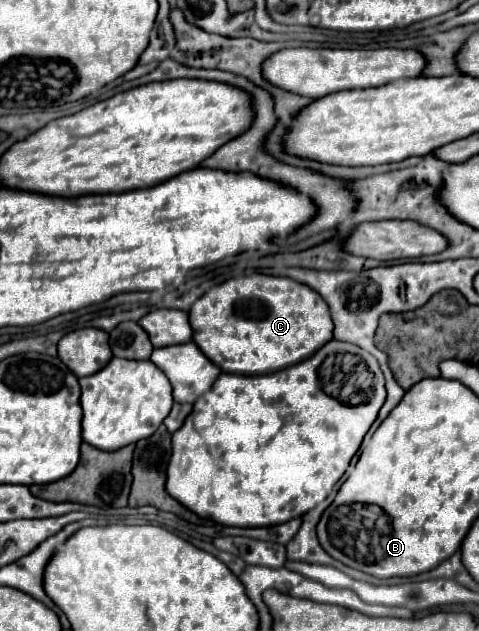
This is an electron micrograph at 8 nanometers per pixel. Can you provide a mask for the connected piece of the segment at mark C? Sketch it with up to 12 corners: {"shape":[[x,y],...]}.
{"shape":[[230,278],[192,304],[192,340],[222,372],[270,374],[334,330],[316,290]]}

